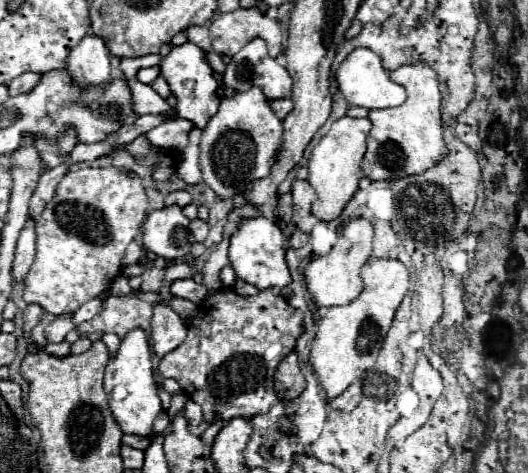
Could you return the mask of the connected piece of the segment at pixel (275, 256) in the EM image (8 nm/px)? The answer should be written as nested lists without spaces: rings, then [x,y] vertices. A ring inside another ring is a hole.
[[[266,217],[244,219],[238,231],[230,239],[230,265],[234,267],[236,275],[258,289],[268,287],[286,287],[290,285],[290,271],[284,259],[288,241],[278,229],[278,225]]]

